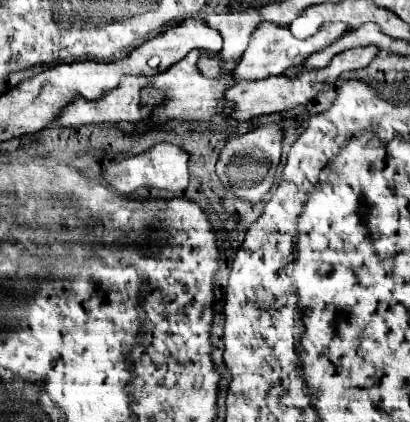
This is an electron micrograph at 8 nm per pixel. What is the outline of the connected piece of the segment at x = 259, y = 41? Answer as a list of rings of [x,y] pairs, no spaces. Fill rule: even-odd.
[[[262,22],[254,32],[252,32],[252,38],[250,38],[250,46],[248,50],[244,52],[236,72],[234,72],[234,78],[238,80],[260,80],[260,78],[270,78],[270,76],[280,76],[284,74],[288,68],[294,68],[294,66],[300,66],[306,62],[308,56],[324,50],[326,46],[330,46],[332,42],[336,42],[338,38],[342,38],[344,34],[348,34],[348,26],[344,24],[324,24],[320,26],[320,30],[306,38],[306,40],[298,40],[290,34],[288,26],[280,26],[280,24],[272,24],[272,22]]]

